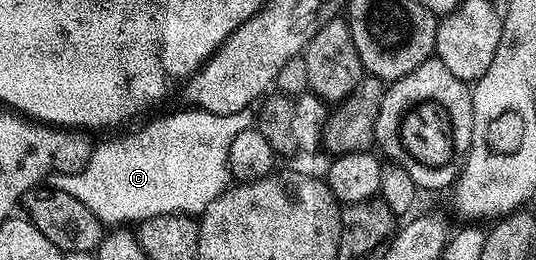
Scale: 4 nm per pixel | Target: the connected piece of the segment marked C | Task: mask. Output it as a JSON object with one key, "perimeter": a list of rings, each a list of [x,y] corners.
{"perimeter":[[[194,107],[188,113],[175,113],[172,117],[159,117],[148,125],[140,127],[136,133],[127,133],[124,137],[115,137],[112,141],[103,141],[94,146],[89,155],[89,163],[76,173],[54,173],[49,178],[52,189],[65,191],[73,199],[85,203],[93,215],[107,227],[123,227],[132,221],[138,223],[156,217],[162,213],[185,213],[202,215],[229,188],[232,180],[229,163],[229,147],[241,131],[252,128],[253,113],[251,109],[242,109],[233,115],[206,113],[204,109]]]}

